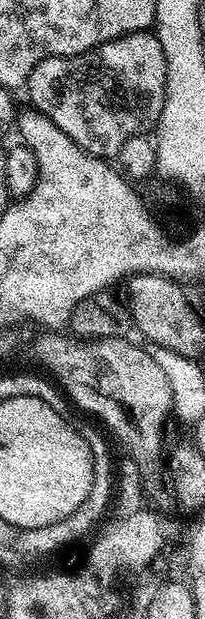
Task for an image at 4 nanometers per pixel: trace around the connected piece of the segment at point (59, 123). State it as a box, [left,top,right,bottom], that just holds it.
[24,32,166,159]

